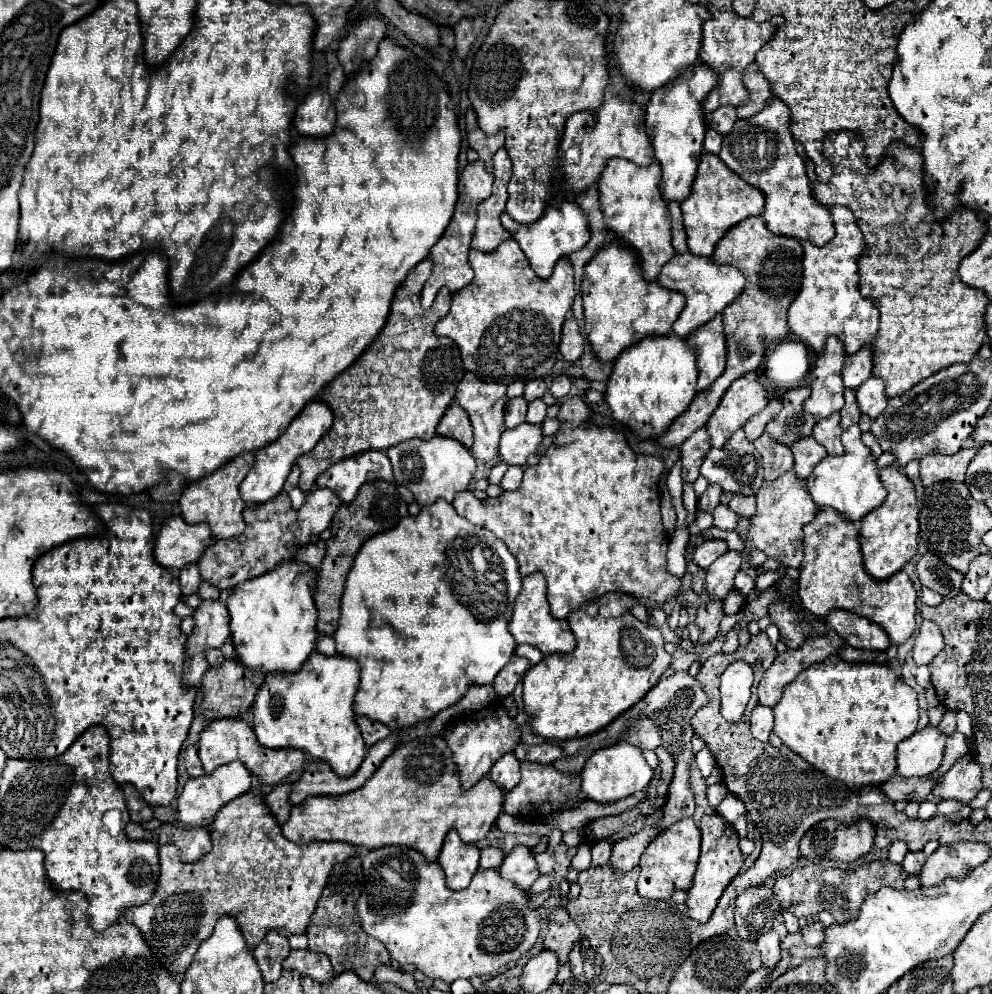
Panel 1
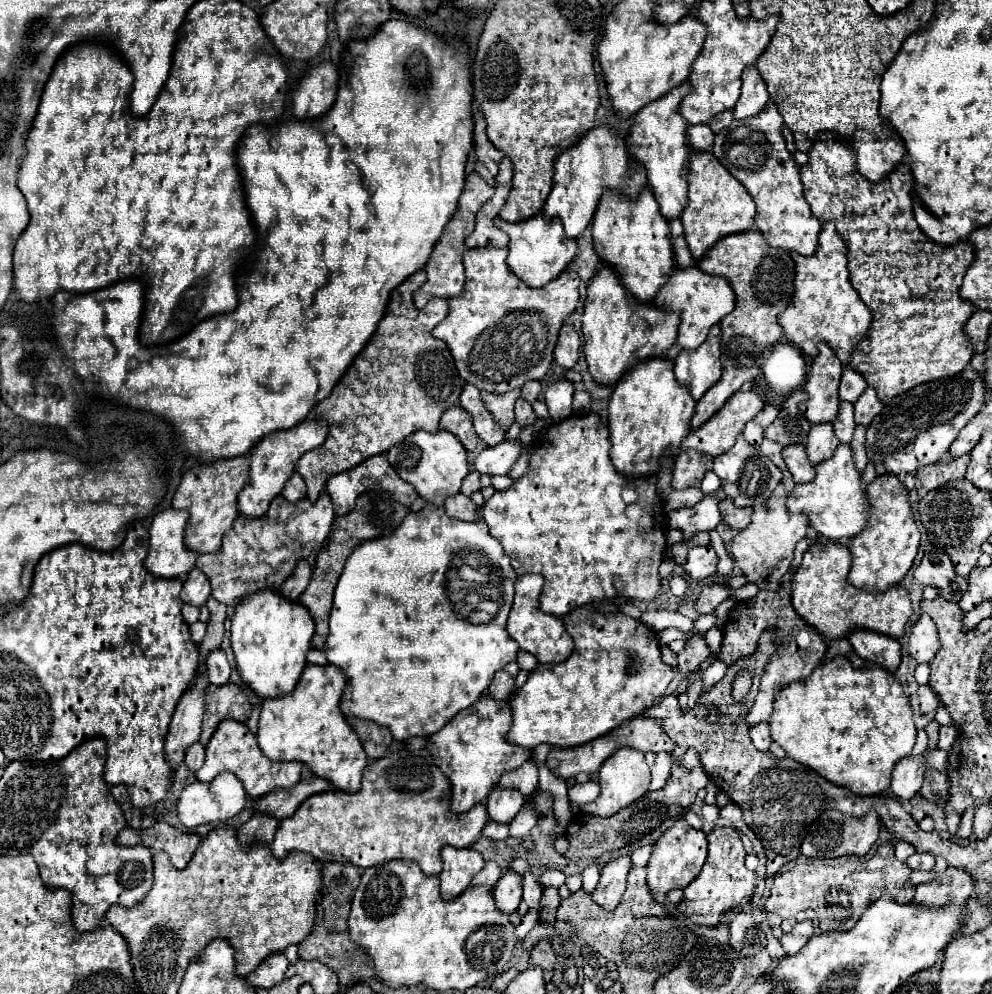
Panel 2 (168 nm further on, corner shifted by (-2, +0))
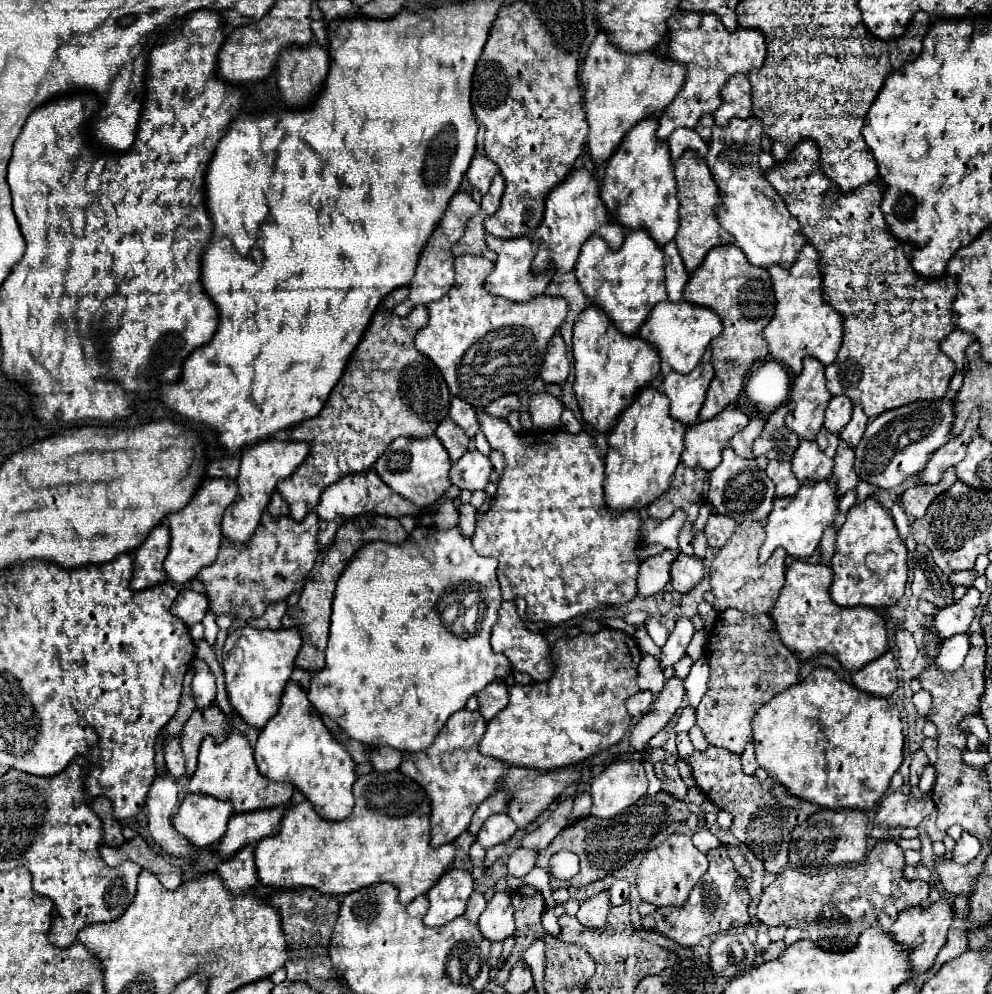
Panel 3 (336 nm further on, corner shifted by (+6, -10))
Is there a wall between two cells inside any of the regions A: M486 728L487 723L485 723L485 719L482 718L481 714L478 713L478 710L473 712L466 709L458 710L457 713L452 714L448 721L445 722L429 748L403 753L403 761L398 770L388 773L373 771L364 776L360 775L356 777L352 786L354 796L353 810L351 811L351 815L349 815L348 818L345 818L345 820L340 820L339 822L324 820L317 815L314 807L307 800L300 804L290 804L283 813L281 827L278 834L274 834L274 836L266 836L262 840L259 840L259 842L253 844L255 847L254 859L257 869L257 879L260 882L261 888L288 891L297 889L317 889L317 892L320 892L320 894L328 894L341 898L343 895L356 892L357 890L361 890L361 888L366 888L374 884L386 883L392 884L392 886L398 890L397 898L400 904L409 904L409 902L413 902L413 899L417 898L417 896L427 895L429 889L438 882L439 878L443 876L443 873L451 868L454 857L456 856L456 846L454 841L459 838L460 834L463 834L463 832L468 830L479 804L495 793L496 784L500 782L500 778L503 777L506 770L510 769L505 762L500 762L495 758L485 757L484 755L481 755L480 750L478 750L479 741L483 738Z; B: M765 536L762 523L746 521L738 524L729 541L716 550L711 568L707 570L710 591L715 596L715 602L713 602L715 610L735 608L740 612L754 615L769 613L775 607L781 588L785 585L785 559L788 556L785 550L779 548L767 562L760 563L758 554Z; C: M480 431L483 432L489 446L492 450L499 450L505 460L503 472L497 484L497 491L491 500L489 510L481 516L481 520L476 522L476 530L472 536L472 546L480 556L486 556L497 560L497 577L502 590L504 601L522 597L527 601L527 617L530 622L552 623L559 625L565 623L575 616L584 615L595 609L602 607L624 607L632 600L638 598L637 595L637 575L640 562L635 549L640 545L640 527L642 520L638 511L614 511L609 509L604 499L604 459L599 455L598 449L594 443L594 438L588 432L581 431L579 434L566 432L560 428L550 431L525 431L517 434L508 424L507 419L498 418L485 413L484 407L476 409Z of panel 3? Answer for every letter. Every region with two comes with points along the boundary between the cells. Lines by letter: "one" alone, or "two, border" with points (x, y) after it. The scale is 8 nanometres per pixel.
A: two, border (398, 771), (416, 781), (428, 797), (429, 842), (434, 847), (454, 842)
B: one
C: one

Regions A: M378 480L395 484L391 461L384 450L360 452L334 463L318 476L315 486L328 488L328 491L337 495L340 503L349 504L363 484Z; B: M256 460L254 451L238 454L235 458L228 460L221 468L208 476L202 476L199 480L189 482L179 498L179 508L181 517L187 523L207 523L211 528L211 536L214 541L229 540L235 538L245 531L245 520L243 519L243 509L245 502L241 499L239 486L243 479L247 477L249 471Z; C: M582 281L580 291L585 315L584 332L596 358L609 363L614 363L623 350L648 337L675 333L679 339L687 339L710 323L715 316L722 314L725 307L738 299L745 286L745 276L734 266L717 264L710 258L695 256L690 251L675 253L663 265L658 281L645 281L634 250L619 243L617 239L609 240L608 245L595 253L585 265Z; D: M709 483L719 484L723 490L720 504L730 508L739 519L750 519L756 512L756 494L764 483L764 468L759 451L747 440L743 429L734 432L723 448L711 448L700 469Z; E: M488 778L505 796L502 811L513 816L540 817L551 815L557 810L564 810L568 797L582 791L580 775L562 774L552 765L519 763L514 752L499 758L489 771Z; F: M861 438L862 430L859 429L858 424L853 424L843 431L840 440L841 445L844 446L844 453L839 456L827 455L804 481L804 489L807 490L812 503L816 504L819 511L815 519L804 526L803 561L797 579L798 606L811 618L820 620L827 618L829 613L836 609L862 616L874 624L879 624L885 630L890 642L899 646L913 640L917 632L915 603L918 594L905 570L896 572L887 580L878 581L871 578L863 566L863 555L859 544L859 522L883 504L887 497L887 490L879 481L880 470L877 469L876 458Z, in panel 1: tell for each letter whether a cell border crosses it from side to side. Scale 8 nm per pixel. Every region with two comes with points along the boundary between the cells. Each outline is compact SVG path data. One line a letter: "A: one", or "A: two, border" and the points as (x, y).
A: one
B: one
C: two, border (658, 281), (660, 286), (678, 291), (685, 301), (672, 324), (672, 332)
D: two, border (723, 493), (739, 493), (755, 495)
E: two, border (520, 763), (520, 779), (518, 784), (505, 796)
F: two, border (819, 510), (831, 509), (845, 521), (858, 522)

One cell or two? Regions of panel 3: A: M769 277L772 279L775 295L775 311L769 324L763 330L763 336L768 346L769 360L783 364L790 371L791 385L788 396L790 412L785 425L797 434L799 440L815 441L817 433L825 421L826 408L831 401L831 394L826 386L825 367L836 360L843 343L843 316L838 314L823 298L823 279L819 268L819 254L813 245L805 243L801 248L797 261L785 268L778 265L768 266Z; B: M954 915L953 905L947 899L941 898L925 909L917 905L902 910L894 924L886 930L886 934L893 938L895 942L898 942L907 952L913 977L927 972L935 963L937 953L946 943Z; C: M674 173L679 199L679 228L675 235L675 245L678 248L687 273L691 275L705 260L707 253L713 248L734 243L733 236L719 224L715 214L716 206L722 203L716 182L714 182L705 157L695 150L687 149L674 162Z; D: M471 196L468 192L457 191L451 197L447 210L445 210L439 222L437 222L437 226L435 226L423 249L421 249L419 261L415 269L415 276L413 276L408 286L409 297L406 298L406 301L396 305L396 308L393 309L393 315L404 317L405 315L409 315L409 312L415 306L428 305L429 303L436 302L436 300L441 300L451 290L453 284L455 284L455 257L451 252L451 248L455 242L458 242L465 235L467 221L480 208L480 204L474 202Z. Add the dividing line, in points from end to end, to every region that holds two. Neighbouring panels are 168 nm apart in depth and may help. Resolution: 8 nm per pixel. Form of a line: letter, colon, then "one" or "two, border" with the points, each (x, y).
A: two, border (825, 366), (815, 357), (806, 356), (801, 361), (800, 372), (793, 376)
B: one
C: one
D: one

